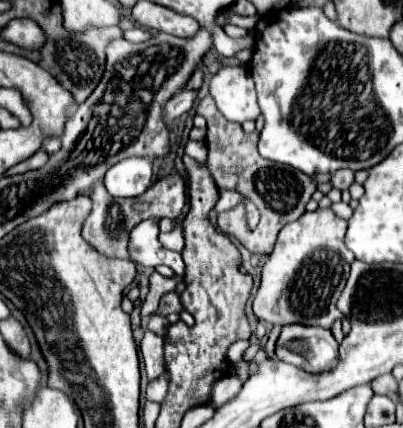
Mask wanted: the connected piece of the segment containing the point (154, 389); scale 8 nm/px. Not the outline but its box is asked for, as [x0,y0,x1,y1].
[145,375,167,401]

